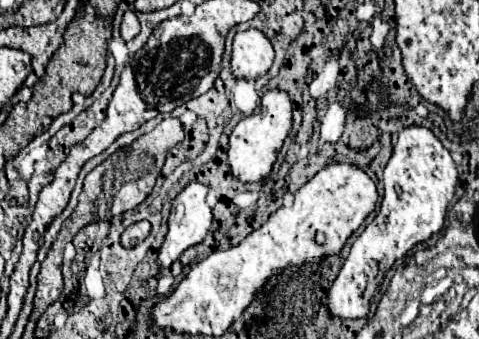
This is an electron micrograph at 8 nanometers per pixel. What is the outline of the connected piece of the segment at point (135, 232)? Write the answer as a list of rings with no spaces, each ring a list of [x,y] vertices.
[[[138,221],[134,225],[130,225],[124,233],[122,233],[122,245],[124,247],[134,247],[140,241],[144,241],[150,233],[150,223],[148,221]]]

